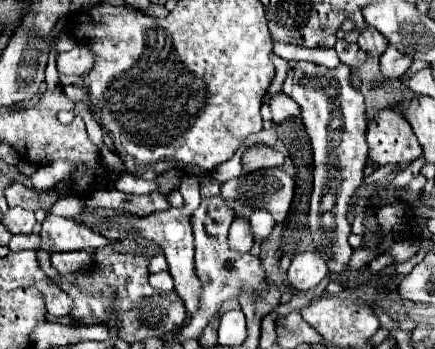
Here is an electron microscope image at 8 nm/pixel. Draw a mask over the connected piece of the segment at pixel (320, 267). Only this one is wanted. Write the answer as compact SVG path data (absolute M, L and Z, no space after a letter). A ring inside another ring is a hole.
M317 248L305 250L297 256L293 256L291 266L287 270L289 284L299 292L313 290L327 274L329 274L327 260L323 258L323 252Z

